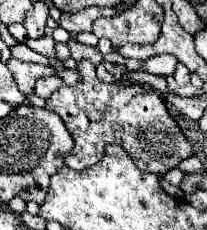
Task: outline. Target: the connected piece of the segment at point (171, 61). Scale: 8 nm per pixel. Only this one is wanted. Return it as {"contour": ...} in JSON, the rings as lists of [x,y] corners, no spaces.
{"contour":[[[158,55],[158,57],[152,57],[152,59],[144,61],[144,63],[134,61],[134,59],[126,59],[126,61],[124,61],[126,69],[130,69],[130,71],[136,71],[136,69],[138,69],[138,71],[154,73],[154,75],[164,75],[164,77],[172,75],[178,63],[180,63],[180,61],[178,61],[174,55]]]}

